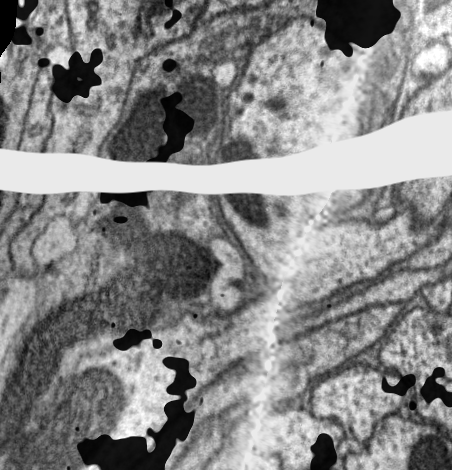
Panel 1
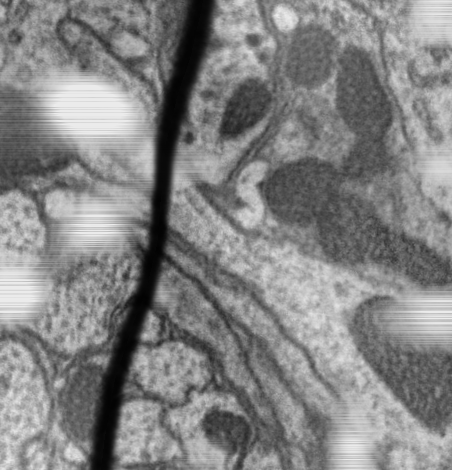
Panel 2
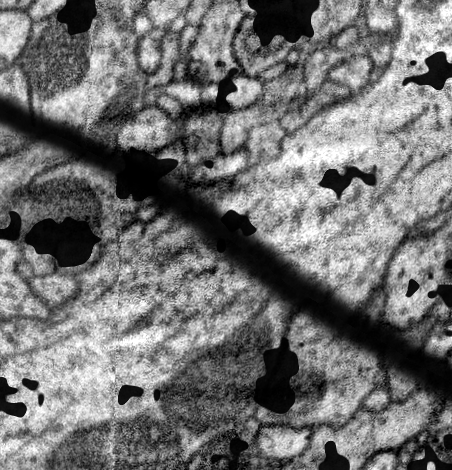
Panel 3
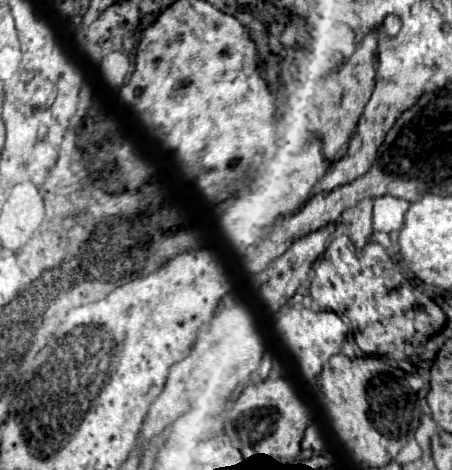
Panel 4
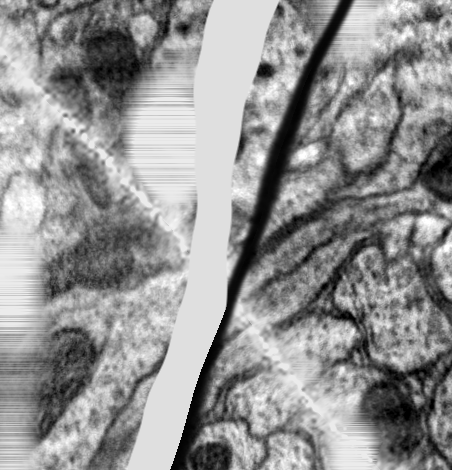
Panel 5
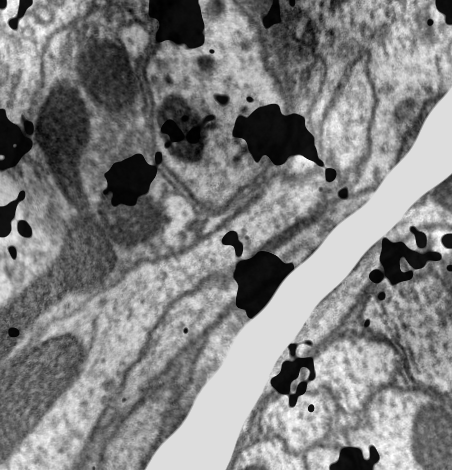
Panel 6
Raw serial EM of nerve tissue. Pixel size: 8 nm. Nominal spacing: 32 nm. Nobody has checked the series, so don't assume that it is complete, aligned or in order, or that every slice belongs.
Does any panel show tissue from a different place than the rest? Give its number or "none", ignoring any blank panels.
3

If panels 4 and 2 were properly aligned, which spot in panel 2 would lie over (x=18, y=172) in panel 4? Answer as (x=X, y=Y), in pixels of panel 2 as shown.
(x=442, y=141)

